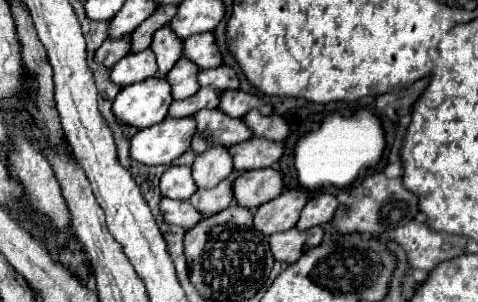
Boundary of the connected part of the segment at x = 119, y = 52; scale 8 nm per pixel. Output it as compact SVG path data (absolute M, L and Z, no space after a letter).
M120 37L120 39L106 39L98 49L96 49L96 63L104 65L104 67L112 67L114 63L118 63L124 55L128 55L130 49L130 37Z

